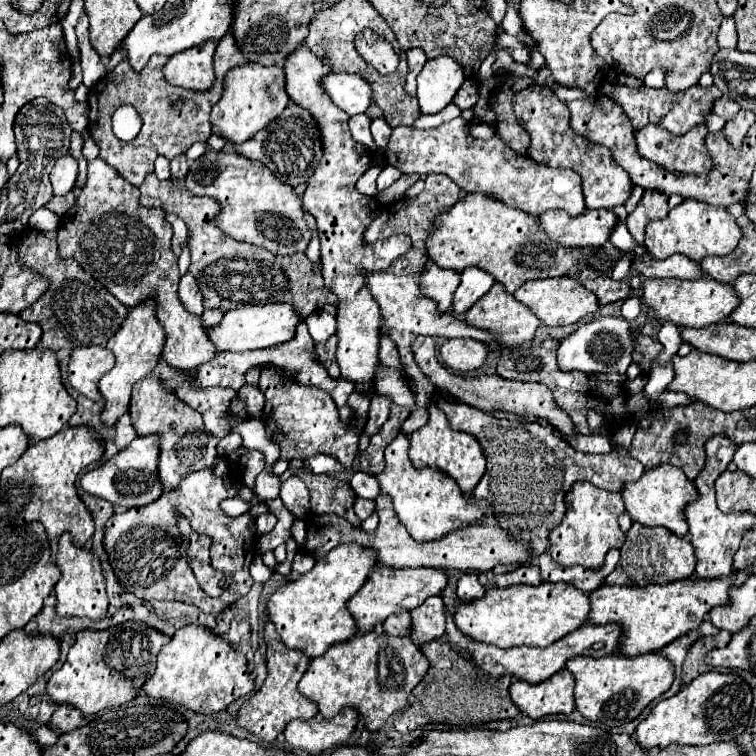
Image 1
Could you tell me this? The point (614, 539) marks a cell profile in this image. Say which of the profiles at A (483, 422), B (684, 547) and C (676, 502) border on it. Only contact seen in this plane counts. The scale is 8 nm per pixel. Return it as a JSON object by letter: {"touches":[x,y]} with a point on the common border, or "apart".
{"A":{"touches":[565,505]},"B":{"touches":[623,541]},"C":{"touches":[623,501]}}

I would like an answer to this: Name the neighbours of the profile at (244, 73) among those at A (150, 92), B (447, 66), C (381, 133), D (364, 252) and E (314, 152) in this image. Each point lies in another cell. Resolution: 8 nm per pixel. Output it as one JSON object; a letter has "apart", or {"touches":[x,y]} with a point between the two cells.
{"A":{"touches":[221,93]},"B":"apart","C":"apart","D":{"touches":[285,85]},"E":{"touches":[262,128]}}

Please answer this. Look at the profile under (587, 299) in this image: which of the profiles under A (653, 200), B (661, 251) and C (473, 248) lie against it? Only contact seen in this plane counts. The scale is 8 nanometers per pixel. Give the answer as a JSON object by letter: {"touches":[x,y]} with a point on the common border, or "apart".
{"A":"apart","B":"apart","C":{"touches":[544,278]}}

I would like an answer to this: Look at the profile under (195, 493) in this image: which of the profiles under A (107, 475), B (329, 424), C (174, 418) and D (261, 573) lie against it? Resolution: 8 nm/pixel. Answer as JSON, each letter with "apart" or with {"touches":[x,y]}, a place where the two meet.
{"A":{"touches":[147,503]},"B":"apart","C":{"touches":[184,476]},"D":{"touches":[249,569]}}

